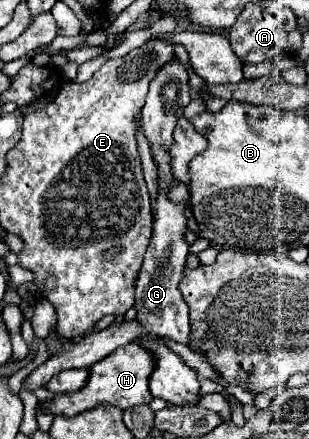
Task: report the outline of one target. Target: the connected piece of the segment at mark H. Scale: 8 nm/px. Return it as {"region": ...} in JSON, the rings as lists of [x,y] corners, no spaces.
{"region":[[[136,341],[118,347],[112,355],[108,355],[108,359],[100,359],[100,363],[94,363],[88,371],[90,375],[86,379],[86,385],[80,391],[58,393],[54,395],[52,401],[42,401],[38,409],[52,415],[74,417],[98,405],[114,405],[120,409],[128,409],[144,403],[148,405],[152,401],[152,395],[148,391],[148,375],[152,373],[152,355],[148,355],[148,351],[144,351]]]}

